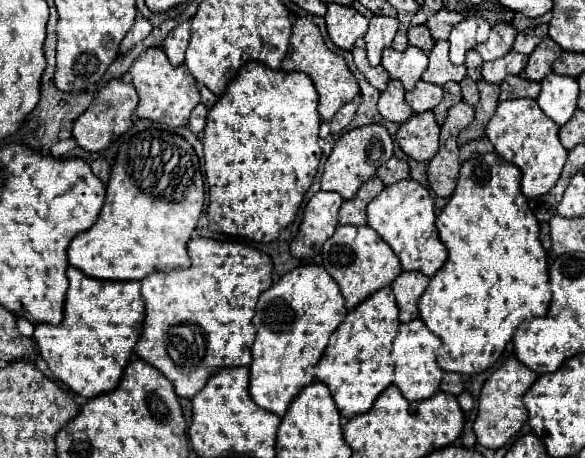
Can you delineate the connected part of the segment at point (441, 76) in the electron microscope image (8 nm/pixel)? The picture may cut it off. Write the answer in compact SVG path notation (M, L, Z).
M438 40L432 48L432 52L428 54L430 64L428 70L422 74L424 82L432 82L438 86L444 86L446 82L454 80L460 82L466 76L466 66L454 66L448 60L448 42L446 40Z

